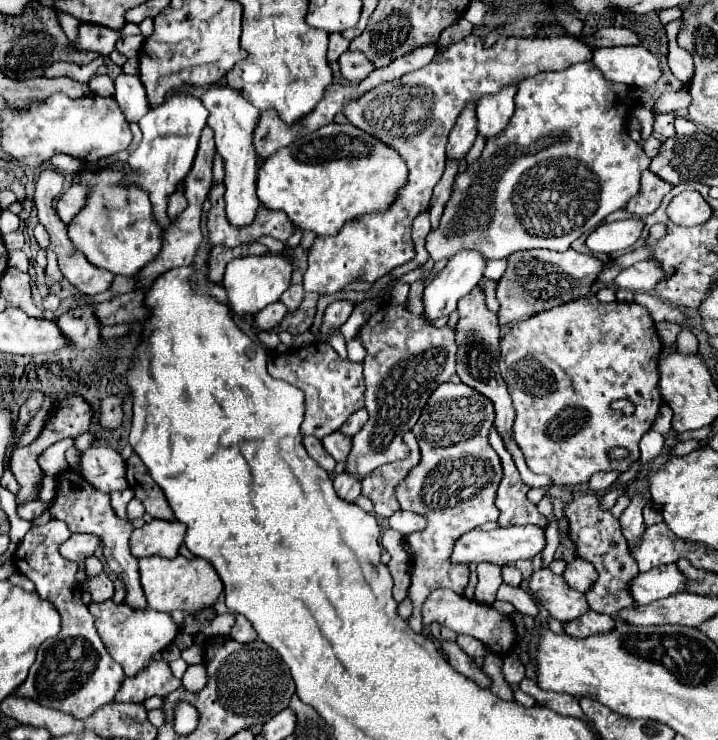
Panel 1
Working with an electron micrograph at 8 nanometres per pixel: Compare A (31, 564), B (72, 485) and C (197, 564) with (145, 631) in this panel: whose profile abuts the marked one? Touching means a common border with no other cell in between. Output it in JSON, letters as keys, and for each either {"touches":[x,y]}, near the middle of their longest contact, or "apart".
{"A":{"touches":[103,643]},"B":{"touches":[134,609]},"C":{"touches":[158,611]}}

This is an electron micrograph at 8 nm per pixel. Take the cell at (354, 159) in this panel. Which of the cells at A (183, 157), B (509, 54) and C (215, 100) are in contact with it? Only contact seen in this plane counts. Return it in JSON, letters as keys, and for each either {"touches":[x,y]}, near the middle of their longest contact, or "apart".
{"A":"apart","B":{"touches":[399,191]},"C":{"touches":[255,186]}}

